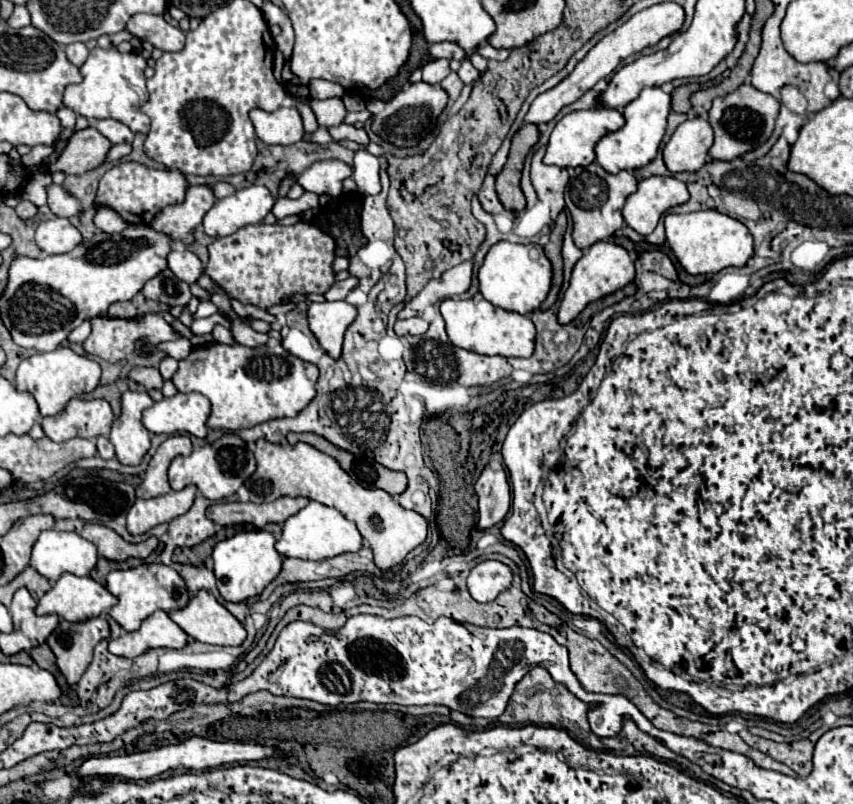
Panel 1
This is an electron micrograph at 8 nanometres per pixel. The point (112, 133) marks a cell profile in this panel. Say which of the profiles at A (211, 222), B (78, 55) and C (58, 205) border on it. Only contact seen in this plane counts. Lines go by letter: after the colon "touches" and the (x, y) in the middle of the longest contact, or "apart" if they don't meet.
A: apart
B: apart
C: apart

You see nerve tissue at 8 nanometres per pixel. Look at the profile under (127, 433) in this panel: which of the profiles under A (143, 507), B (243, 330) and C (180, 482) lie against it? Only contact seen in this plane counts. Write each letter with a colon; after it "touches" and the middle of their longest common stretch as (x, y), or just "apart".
A: apart
B: apart
C: apart

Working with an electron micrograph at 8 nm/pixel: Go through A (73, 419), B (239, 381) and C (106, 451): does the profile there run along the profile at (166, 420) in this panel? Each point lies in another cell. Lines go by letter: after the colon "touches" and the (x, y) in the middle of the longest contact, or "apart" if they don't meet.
A: apart
B: touches (208, 401)
C: apart

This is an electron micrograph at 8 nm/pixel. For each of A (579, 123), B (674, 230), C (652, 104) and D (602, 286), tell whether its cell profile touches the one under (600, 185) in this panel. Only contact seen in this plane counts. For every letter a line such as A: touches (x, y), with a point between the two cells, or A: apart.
A: touches (583, 165)
B: apart
C: touches (612, 173)
D: touches (596, 242)

